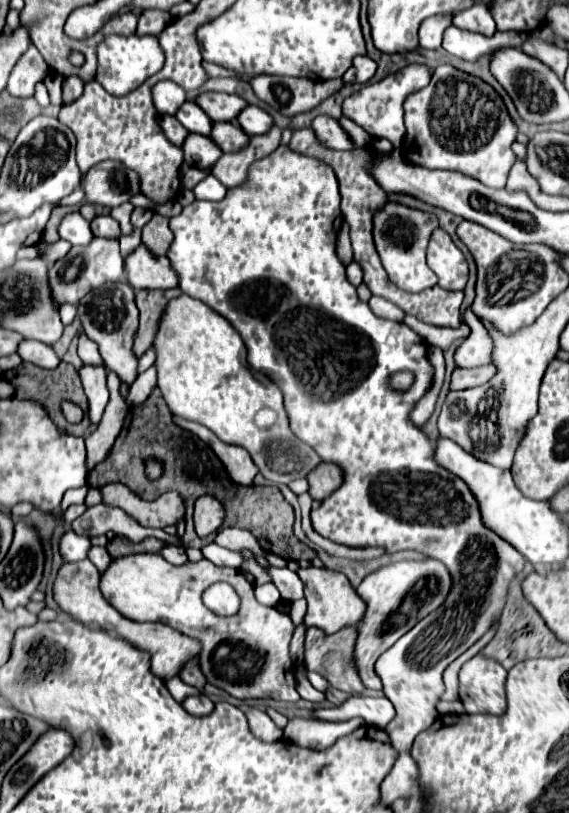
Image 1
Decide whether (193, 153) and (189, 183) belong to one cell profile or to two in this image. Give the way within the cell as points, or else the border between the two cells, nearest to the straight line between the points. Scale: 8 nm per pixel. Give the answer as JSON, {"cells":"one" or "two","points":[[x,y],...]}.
{"cells":"two","points":[[183,164],[192,167],[197,167],[198,169],[208,170],[210,172]]}

